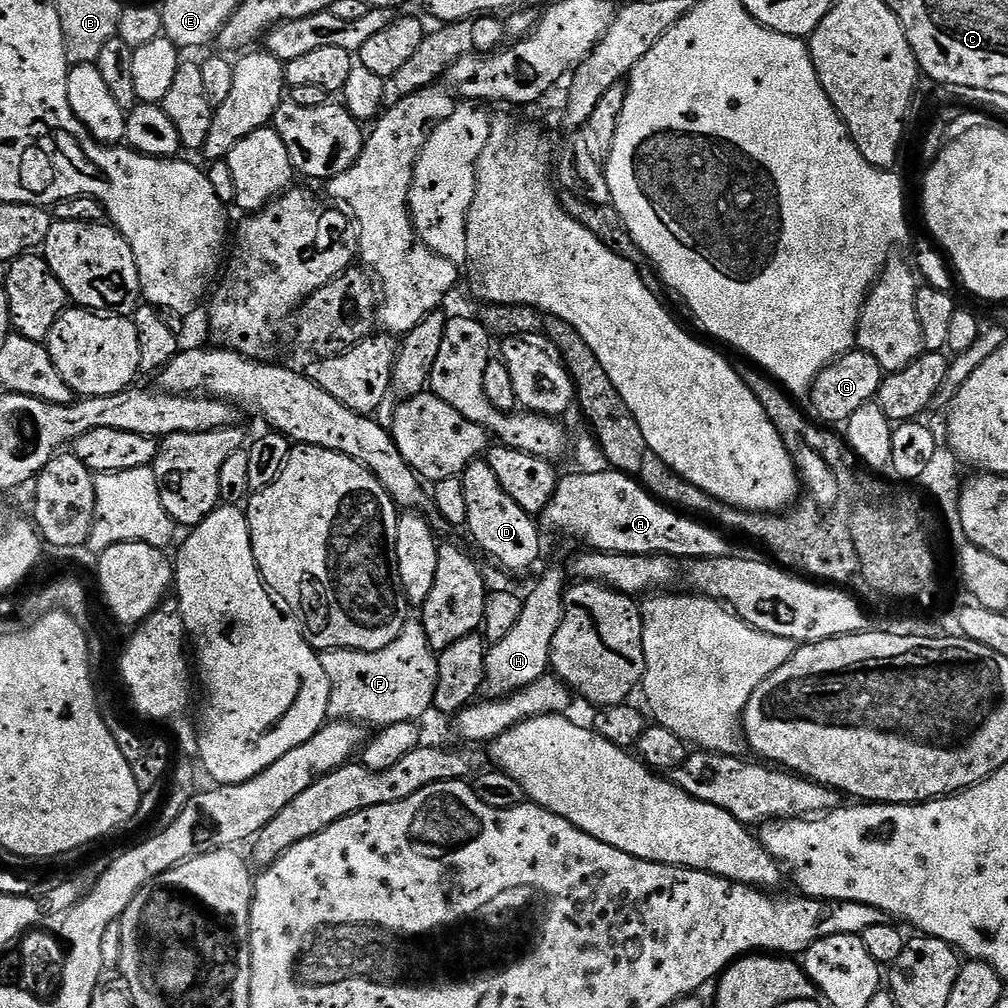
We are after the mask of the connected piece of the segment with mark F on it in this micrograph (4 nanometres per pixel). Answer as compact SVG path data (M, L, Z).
M410 618L405 621L402 630L399 632L399 637L390 644L390 646L384 648L381 651L374 652L358 652L352 649L327 649L322 655L321 660L323 662L323 670L326 672L327 681L330 682L330 702L328 703L328 714L331 719L339 720L351 720L353 723L359 723L366 726L368 724L374 724L376 728L381 728L386 725L392 725L394 722L410 721L415 723L419 721L428 710L433 709L436 699L437 688L437 662L439 657L434 651L432 644L429 642L428 636L426 636L424 624L416 618Z

